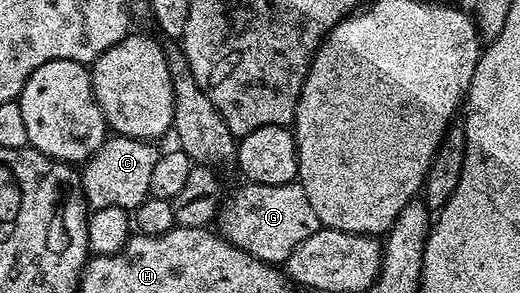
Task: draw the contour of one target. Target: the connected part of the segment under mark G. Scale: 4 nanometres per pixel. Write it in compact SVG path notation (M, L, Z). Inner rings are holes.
M298 181L286 185L262 185L245 182L232 196L220 205L218 216L219 234L247 255L253 255L263 263L283 264L306 237L321 228L318 213L310 206L310 197Z

